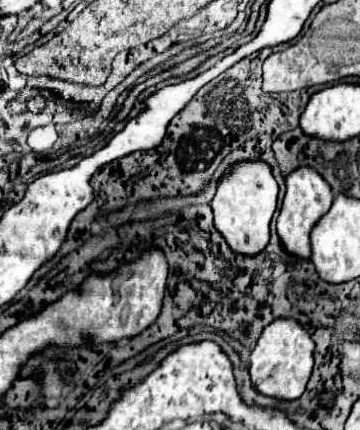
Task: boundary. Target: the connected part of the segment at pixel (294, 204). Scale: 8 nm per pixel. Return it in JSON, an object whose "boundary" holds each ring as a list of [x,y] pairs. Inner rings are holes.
{"boundary":[[[299,167],[295,171],[291,171],[285,177],[287,183],[287,193],[277,217],[277,233],[281,237],[281,243],[285,247],[285,251],[309,259],[311,257],[311,245],[309,245],[309,233],[313,229],[313,225],[319,221],[319,217],[323,213],[327,213],[327,209],[333,203],[333,193],[331,193],[331,185],[311,167]]]}

